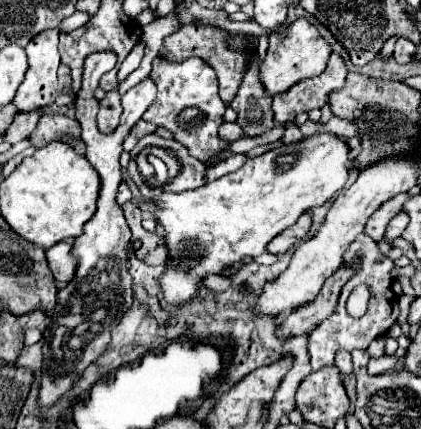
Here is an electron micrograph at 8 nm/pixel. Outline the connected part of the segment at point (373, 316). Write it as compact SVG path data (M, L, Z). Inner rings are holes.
M360 234L360 238L356 238L350 244L348 252L344 254L344 260L350 262L354 256L362 258L360 270L342 288L342 294L340 294L340 300L338 300L338 308L334 310L334 314L330 318L326 318L320 326L316 326L316 330L310 332L310 362L312 362L312 370L322 370L324 366L336 366L336 362L334 362L336 354L342 352L342 350L346 350L346 352L366 350L374 338L384 336L390 330L390 326L396 324L396 318L398 318L398 296L392 292L392 282L394 282L392 270L396 268L396 264L388 256L384 256L380 252L378 244L366 234ZM358 284L372 286L372 298L370 298L368 312L362 318L352 320L346 314L346 306L344 304L346 304L346 298L350 296L352 288L358 286Z

